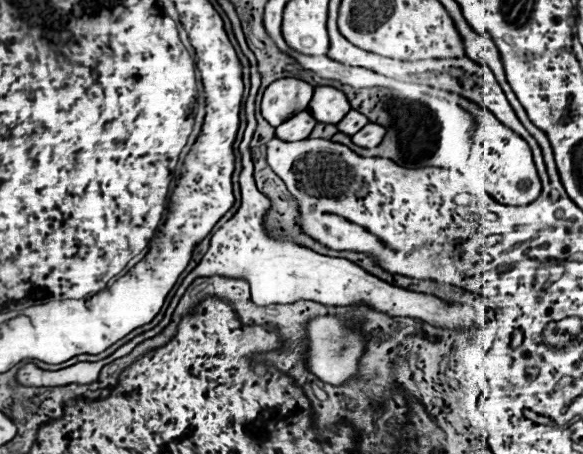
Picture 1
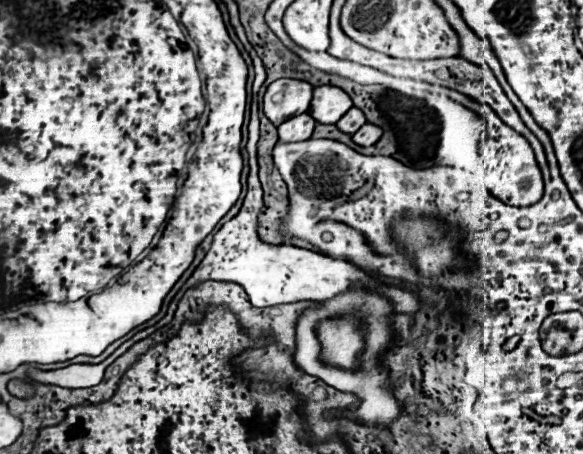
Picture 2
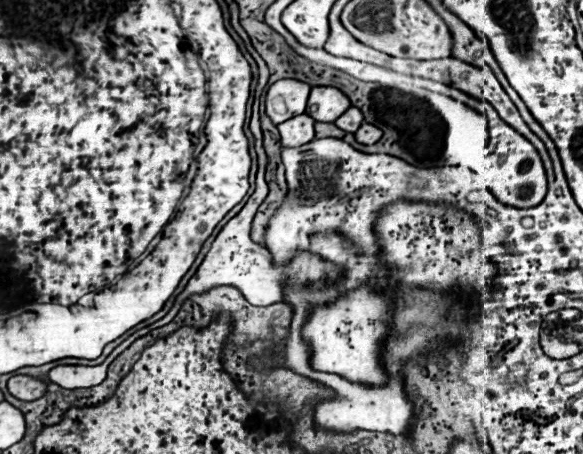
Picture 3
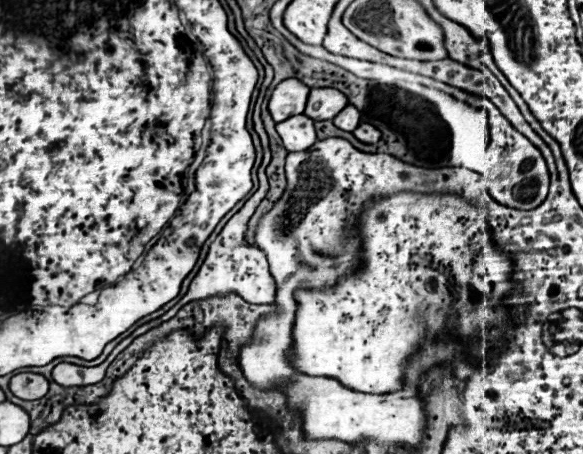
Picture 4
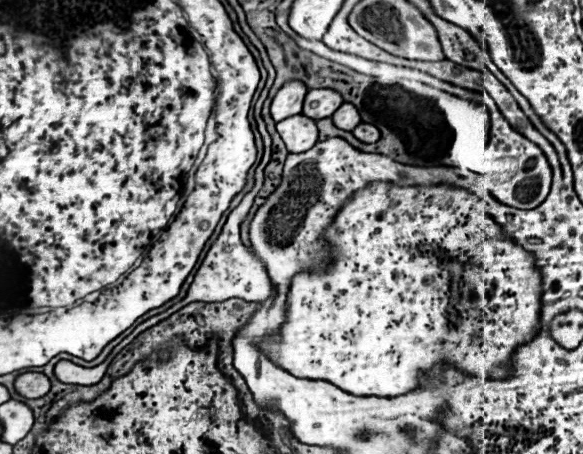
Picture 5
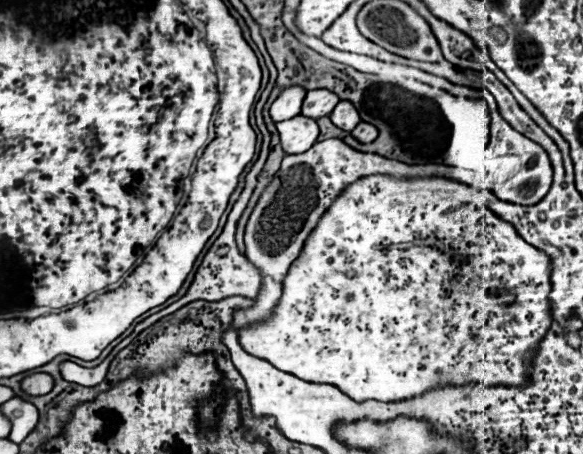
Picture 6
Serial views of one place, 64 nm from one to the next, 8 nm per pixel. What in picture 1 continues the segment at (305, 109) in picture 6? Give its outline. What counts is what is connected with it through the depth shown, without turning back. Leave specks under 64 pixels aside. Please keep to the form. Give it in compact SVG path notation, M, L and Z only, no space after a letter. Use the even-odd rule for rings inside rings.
M314 88L308 112L322 124L338 124L346 112L350 112L350 102L346 94L336 88Z

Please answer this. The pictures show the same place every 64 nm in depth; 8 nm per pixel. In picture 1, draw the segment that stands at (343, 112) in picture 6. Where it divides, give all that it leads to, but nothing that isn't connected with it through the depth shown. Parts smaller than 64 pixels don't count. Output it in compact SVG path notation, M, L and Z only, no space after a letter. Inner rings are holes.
M350 110L350 112L342 118L342 122L338 124L338 130L344 132L344 134L348 134L348 136L352 136L352 134L356 134L360 128L364 128L368 122L370 122L370 120L366 120L366 116L362 116L360 112Z

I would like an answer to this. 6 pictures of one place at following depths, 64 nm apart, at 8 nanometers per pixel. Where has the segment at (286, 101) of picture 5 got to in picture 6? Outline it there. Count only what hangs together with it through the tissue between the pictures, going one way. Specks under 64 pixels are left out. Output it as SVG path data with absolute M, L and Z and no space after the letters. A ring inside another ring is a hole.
M298 86L282 90L282 94L276 98L276 102L270 108L272 120L274 122L284 122L284 120L290 120L290 118L298 116L304 96L306 96L306 90L302 90Z

